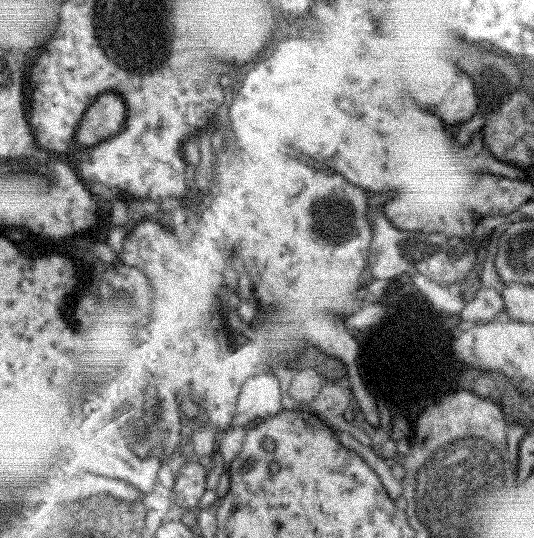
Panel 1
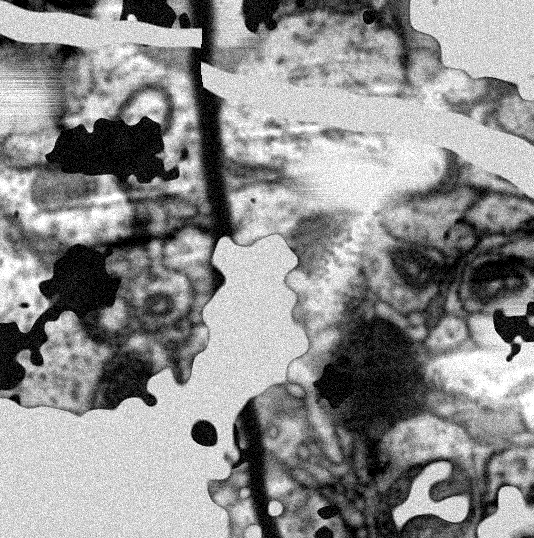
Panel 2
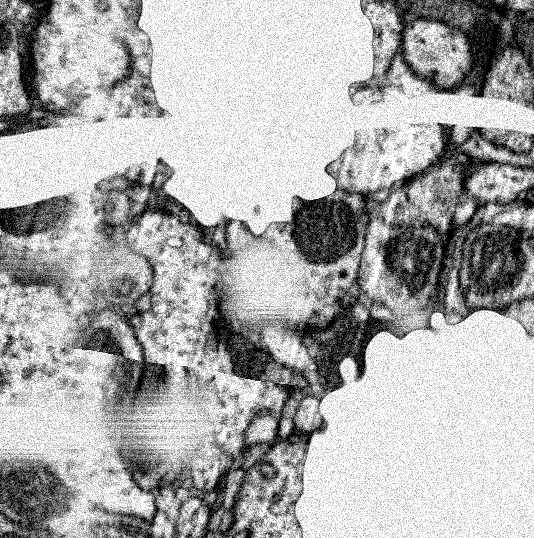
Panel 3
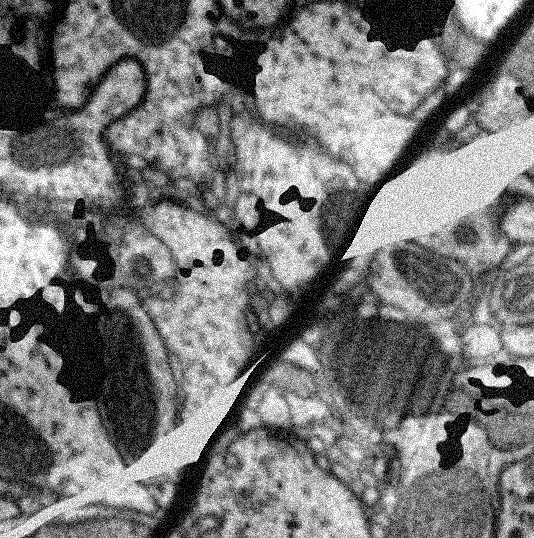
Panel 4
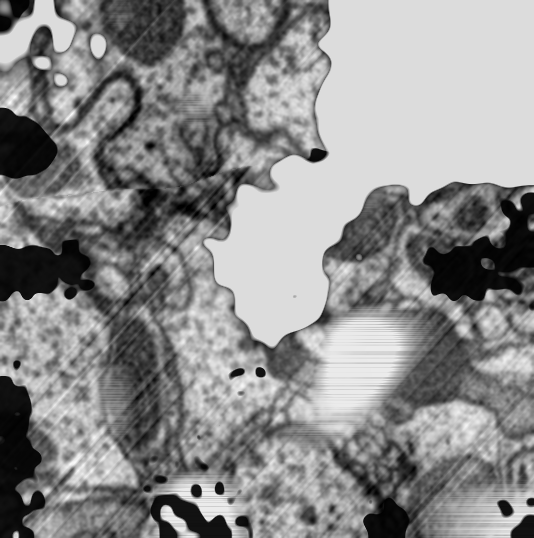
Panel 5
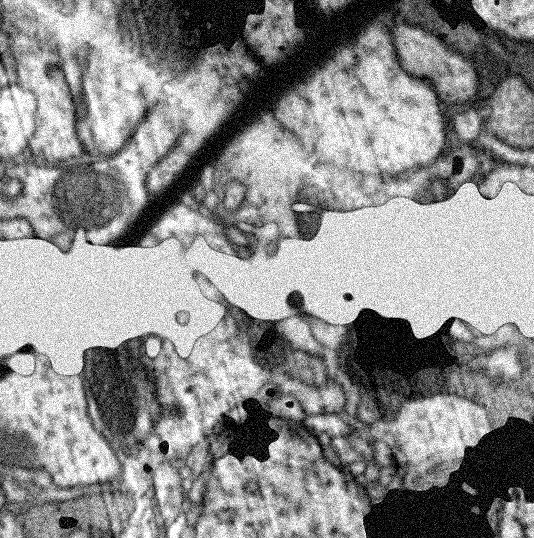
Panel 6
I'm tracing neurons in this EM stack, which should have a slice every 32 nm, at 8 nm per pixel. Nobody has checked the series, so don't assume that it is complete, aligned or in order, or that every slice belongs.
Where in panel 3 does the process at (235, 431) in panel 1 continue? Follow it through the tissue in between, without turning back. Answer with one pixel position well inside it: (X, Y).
(235, 483)

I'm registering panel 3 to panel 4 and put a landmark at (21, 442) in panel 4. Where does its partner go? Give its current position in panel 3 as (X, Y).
(32, 482)

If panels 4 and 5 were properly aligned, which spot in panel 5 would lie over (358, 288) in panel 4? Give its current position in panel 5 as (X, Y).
(383, 285)

